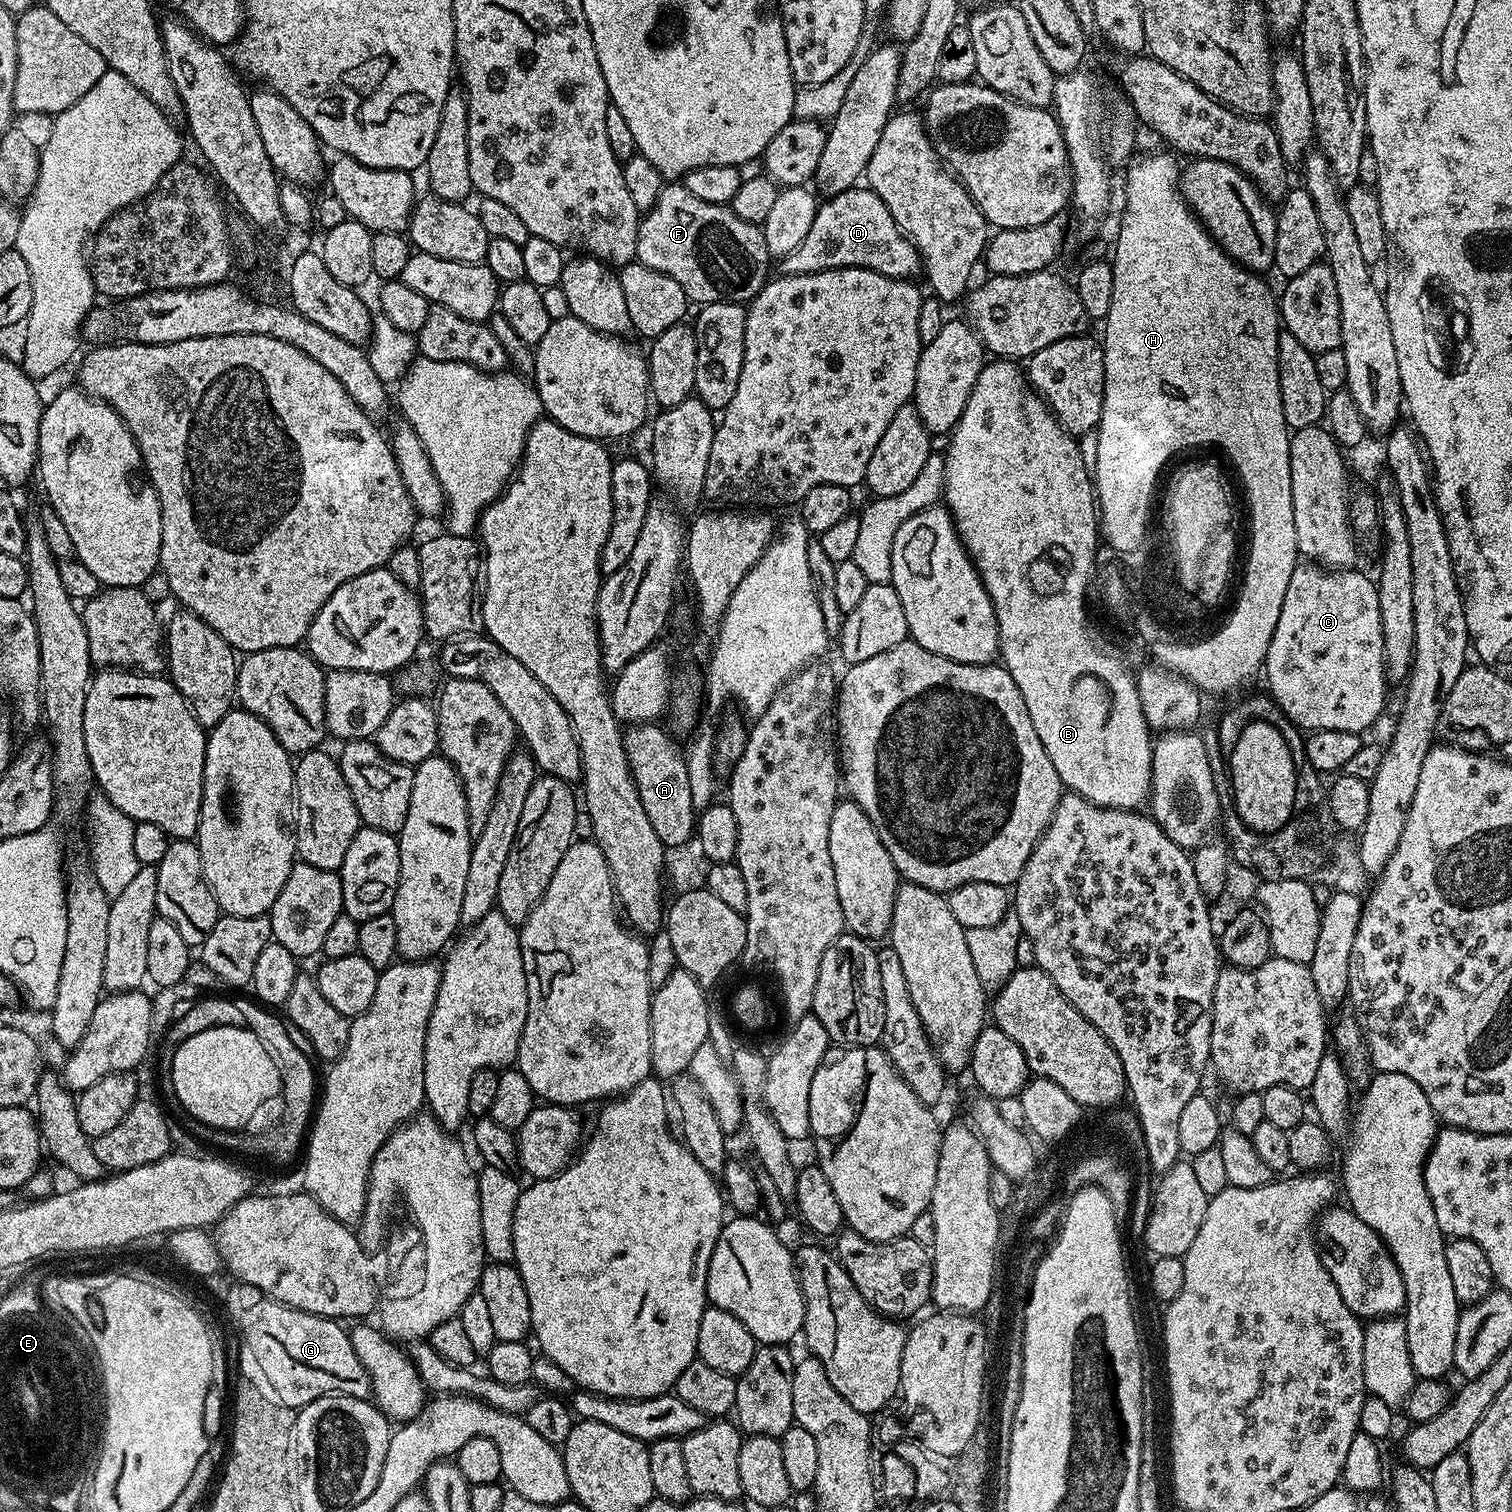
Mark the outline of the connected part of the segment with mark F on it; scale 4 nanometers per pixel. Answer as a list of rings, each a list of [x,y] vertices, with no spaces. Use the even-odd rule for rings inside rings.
[[[680,182],[665,183],[662,194],[658,194],[658,202],[654,202],[651,210],[641,215],[636,260],[650,266],[650,270],[658,270],[674,278],[674,282],[682,286],[689,301],[696,306],[714,302],[750,302],[764,288],[770,276],[770,257],[761,225],[738,218],[738,214],[734,214],[727,204],[702,202],[702,198],[694,198],[694,194],[690,194],[690,190],[686,190]]]

